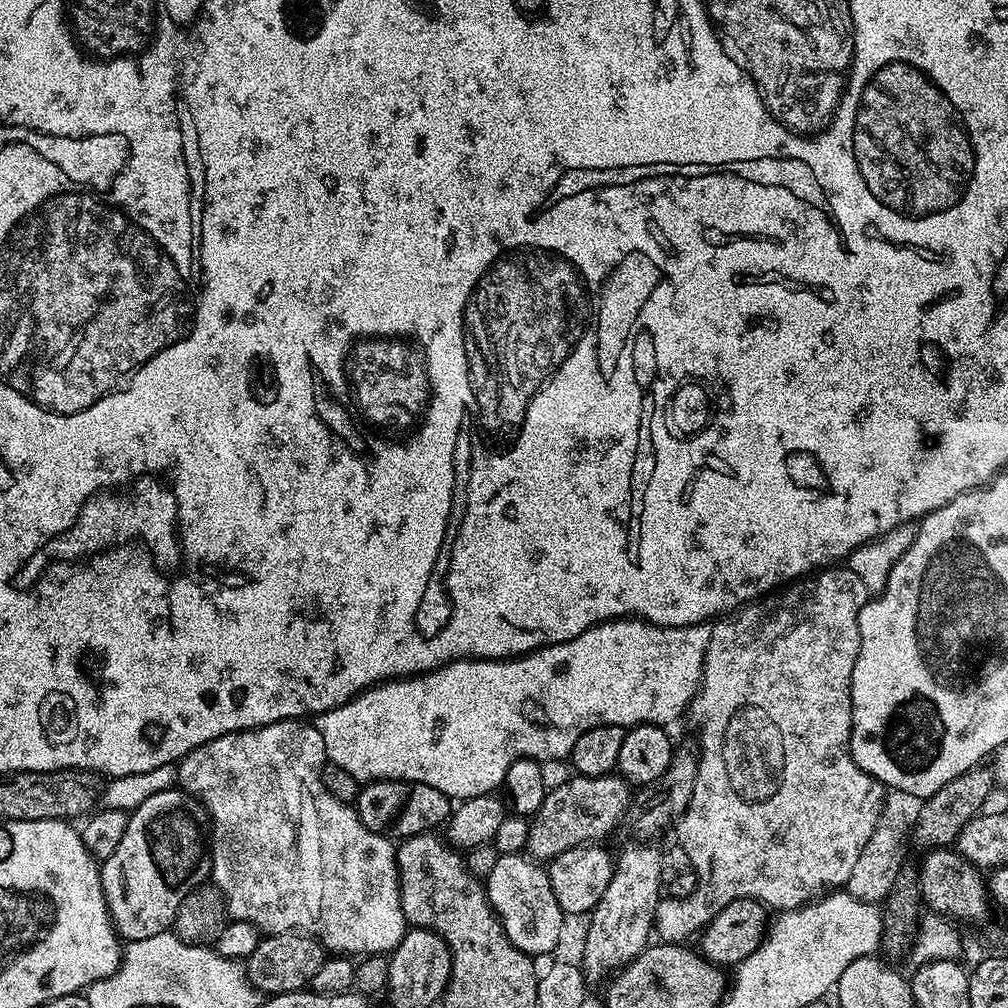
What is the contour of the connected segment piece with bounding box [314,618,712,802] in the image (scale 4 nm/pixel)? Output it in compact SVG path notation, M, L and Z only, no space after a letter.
M621 618L619 620L605 620L603 624L596 624L590 630L578 634L578 638L567 640L561 644L548 644L545 648L538 648L511 660L473 660L465 658L444 664L432 672L423 672L421 676L410 676L389 680L375 688L368 688L365 692L347 700L342 706L334 710L326 710L315 717L316 729L322 734L324 749L328 755L327 763L342 766L349 774L361 782L373 780L405 780L415 784L434 786L434 790L442 790L453 802L473 800L479 796L495 793L506 778L506 770L518 762L518 758L530 758L541 762L560 760L571 757L574 742L586 734L586 730L594 730L598 726L613 724L622 729L629 729L638 724L659 724L669 726L679 716L687 713L688 706L700 688L700 679L704 676L704 659L706 650L710 646L711 627L707 623L691 624L685 628L660 628L657 624L649 624L647 620L639 618Z

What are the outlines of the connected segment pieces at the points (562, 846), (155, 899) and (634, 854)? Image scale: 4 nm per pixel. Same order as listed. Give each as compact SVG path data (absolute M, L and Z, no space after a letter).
M576 774L573 777L573 780L568 780L557 788L555 785L535 816L531 817L526 852L534 860L551 862L558 854L566 854L566 850L574 850L583 844L603 841L603 836L610 835L623 820L625 823L633 807L633 789L623 776Z
M179 787L164 788L161 792L156 792L153 796L148 796L136 809L131 809L128 825L126 826L126 834L122 834L122 842L118 842L118 847L114 850L114 854L110 854L110 858L106 858L100 864L100 881L102 882L102 890L104 897L108 903L108 915L112 917L112 927L116 929L116 935L121 941L131 942L133 940L141 940L142 938L154 938L154 934L162 934L169 931L176 923L176 915L178 908L182 906L182 902L186 898L186 894L190 894L195 888L199 888L205 883L210 876L210 848L206 843L206 832L200 829L200 820L196 816L204 816L206 809L203 804L194 796L189 796L187 792Z
M632 843L636 844L630 845L620 856L618 854L615 857L610 886L606 886L606 894L602 894L598 906L591 911L592 921L582 961L584 977L588 982L603 981L613 970L626 967L649 947L654 936L656 908L662 899L666 860L662 852L652 845L655 843Z

